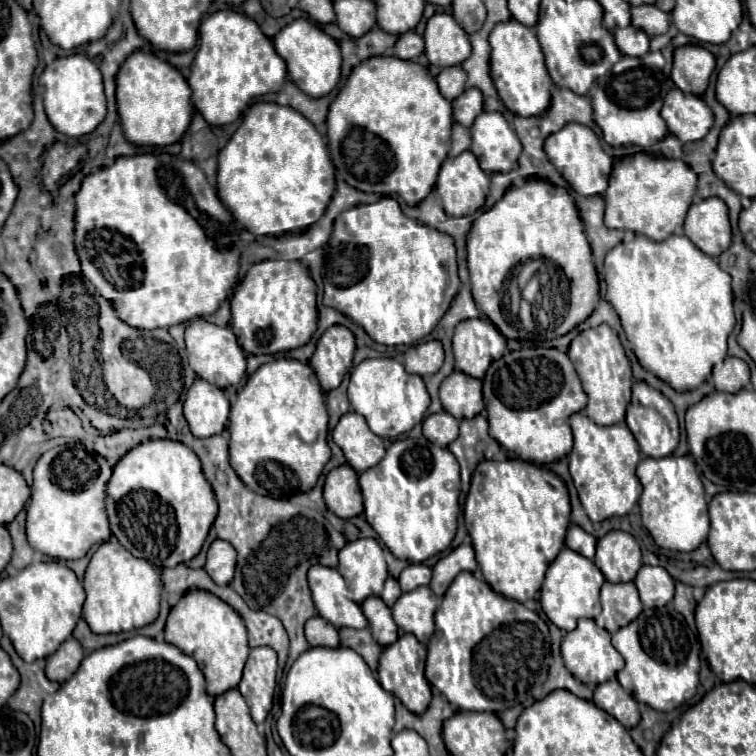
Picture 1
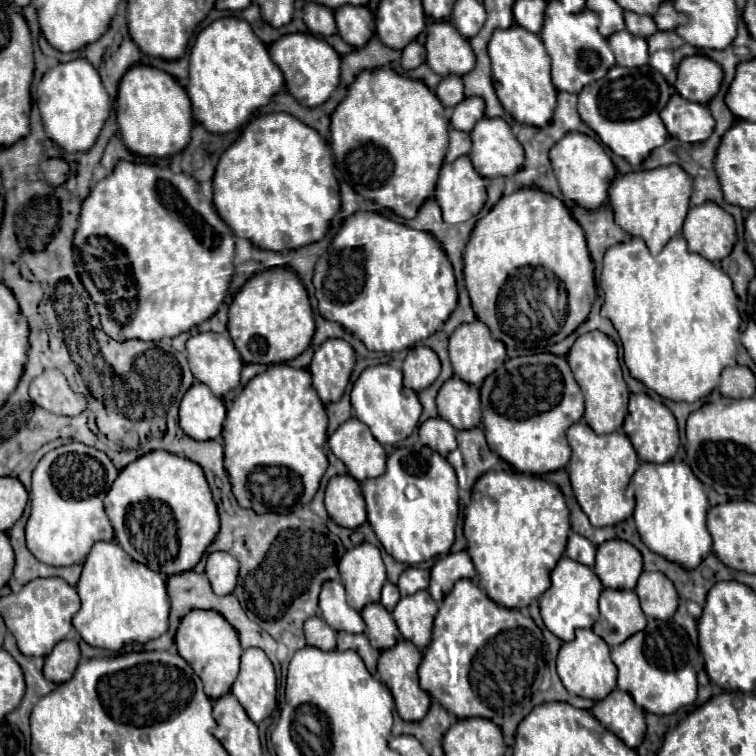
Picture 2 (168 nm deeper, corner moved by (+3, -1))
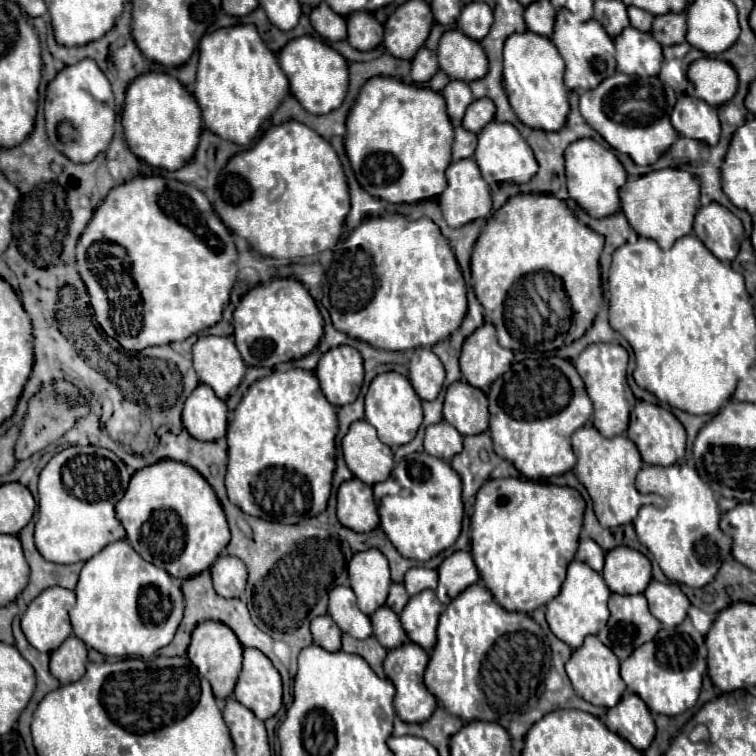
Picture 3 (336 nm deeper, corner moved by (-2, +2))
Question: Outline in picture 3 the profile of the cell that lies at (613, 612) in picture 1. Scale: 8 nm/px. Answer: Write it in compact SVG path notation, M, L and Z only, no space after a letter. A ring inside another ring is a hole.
M613 593L609 599L611 619L597 633L597 637L619 657L625 659L639 645L651 641L661 623L653 619L645 597L639 595L619 595Z

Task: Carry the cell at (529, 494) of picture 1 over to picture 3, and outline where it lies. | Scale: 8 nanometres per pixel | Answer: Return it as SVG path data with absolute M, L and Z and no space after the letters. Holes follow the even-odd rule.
M523 477L489 479L477 493L471 517L471 555L481 579L493 593L495 601L507 611L531 613L549 603L561 589L569 561L575 557L579 531L583 523L585 501L577 489L539 483Z

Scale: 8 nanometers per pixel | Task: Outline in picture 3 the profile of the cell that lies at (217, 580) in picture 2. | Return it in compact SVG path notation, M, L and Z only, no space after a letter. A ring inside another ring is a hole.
M223 553L209 571L213 577L213 587L221 597L241 597L247 585L247 567L241 559Z

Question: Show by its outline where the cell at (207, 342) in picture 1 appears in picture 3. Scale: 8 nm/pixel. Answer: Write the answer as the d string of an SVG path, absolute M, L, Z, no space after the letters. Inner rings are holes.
M201 335L193 345L193 369L199 381L209 385L219 399L227 399L241 383L247 365L243 363L233 337Z

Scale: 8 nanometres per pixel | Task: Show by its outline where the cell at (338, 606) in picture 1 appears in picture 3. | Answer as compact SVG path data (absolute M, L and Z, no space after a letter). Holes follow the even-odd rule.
M339 585L329 591L329 615L343 633L349 633L355 639L365 639L373 633L369 615L359 611L351 587Z

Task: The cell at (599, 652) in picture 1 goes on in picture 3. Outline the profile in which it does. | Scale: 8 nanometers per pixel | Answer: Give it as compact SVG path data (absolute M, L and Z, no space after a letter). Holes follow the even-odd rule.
M587 635L585 643L577 649L573 649L569 661L565 663L565 671L571 679L575 693L593 705L613 707L625 693L625 683L619 675L619 659L613 655L613 651L609 651L609 647L605 647L597 639L597 635Z

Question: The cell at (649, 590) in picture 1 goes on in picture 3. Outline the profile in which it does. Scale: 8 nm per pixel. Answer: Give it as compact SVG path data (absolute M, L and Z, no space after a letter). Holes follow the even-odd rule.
M653 579L643 595L649 601L649 611L663 627L677 627L685 619L689 599L681 593L677 583L659 583Z

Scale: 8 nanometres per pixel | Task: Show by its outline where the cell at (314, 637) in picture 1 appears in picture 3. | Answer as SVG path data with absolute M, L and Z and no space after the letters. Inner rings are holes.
M321 615L321 617L313 619L311 633L313 633L315 645L325 647L327 651L339 651L341 649L341 631L329 615Z

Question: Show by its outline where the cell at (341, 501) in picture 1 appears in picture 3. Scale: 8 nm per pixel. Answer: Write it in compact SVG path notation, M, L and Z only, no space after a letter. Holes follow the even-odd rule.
M359 479L343 481L337 489L337 519L341 525L365 533L379 525L373 491Z

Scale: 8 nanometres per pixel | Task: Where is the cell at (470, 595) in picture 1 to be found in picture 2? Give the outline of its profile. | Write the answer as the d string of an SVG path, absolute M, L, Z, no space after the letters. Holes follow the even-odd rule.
M460 580L444 598L442 608L436 614L434 628L432 628L432 642L426 648L424 660L418 668L420 688L436 698L448 712L456 718L488 718L500 726L506 736L506 744L514 744L516 726L528 712L542 704L540 694L532 694L532 684L536 678L536 660L544 646L544 638L540 628L534 624L532 618L522 616L520 610L504 608L492 602L484 590L480 590L472 580Z

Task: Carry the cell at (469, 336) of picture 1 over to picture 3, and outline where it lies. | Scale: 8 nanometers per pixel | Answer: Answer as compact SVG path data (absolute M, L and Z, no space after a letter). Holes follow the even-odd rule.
M487 321L465 339L459 365L469 385L487 391L499 375L511 367L513 351L499 345L495 327Z

